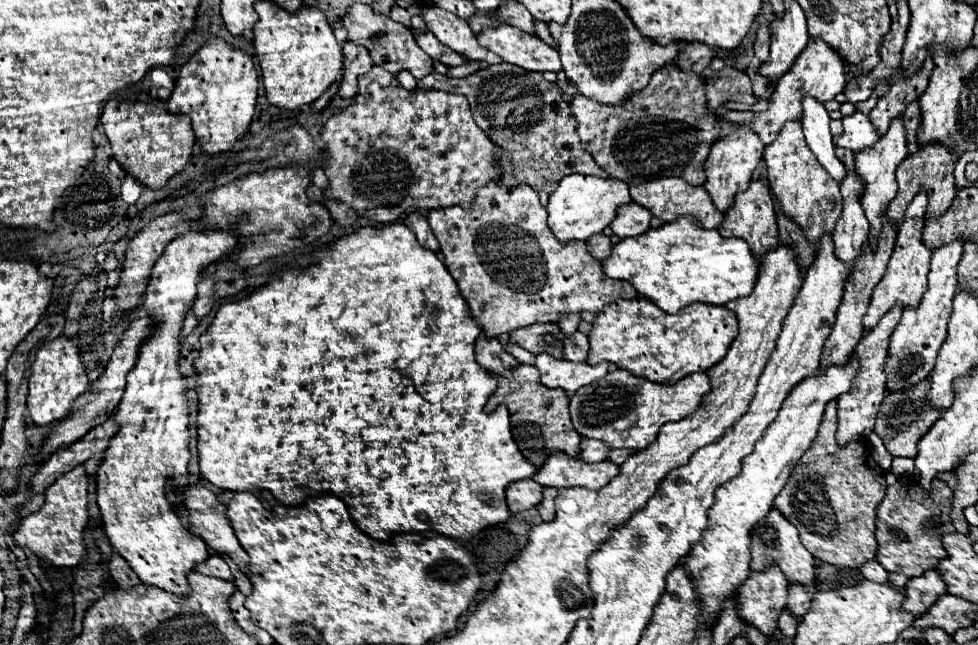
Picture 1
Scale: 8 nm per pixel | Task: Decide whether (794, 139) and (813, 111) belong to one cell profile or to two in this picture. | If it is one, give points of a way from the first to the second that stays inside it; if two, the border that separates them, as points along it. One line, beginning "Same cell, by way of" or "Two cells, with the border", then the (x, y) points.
Two cells, with the border (801, 120), (808, 148), (814, 153), (818, 162), (824, 167), (824, 170), (828, 172), (830, 178), (833, 178), (834, 182), (839, 183)

